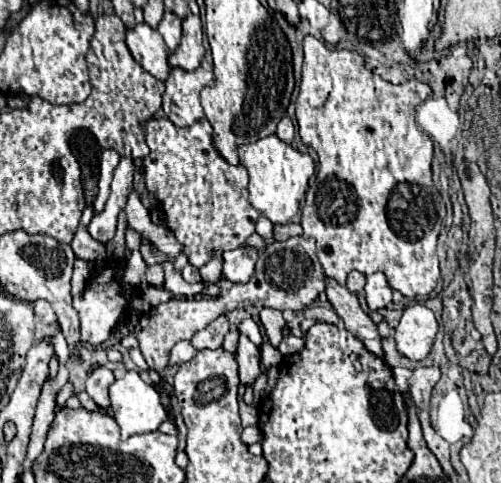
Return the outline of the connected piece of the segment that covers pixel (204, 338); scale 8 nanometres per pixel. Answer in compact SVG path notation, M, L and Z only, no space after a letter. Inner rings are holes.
M221 315L213 323L209 323L203 331L195 333L191 343L193 343L193 347L197 351L201 351L201 349L217 349L217 347L223 345L223 337L227 335L227 331L229 331L229 319L225 315Z

